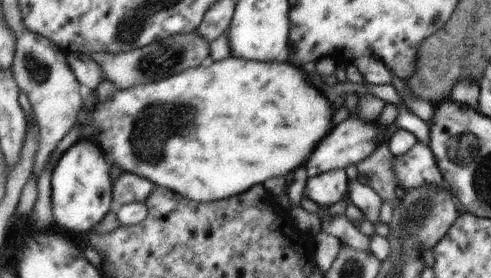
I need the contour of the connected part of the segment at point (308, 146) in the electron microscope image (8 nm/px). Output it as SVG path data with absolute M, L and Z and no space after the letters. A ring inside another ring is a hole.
M230 54L222 60L208 61L206 64L190 68L165 80L147 84L147 86L139 86L139 88L133 88L133 90L121 90L113 100L103 102L103 104L97 106L97 112L95 112L93 120L87 126L93 126L93 130L97 132L93 138L97 138L103 144L103 150L107 154L113 154L115 162L123 170L145 176L145 178L153 180L157 186L170 188L173 192L178 192L198 203L210 203L211 201L241 195L242 192L249 190L251 186L261 185L261 182L267 180L267 178L273 178L273 176L284 177L287 173L293 173L307 160L307 156L313 152L317 142L329 132L329 102L323 98L323 94L319 90L317 92L315 90L317 88L311 86L305 80L303 72L293 68L287 62L245 60Z

